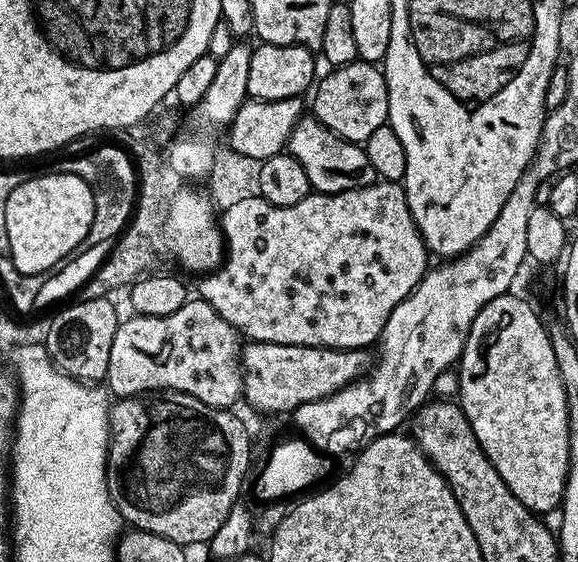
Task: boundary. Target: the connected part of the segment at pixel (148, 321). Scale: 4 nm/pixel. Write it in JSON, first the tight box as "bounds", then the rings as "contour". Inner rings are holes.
{"bounds":[105,300,243,408],"contour":[[[189,300],[177,308],[177,312],[169,312],[169,316],[135,314],[130,317],[120,321],[117,336],[113,336],[113,349],[109,352],[105,386],[116,399],[176,390],[201,400],[201,404],[231,408],[235,401],[243,398],[241,335],[210,304],[202,300]]]}

